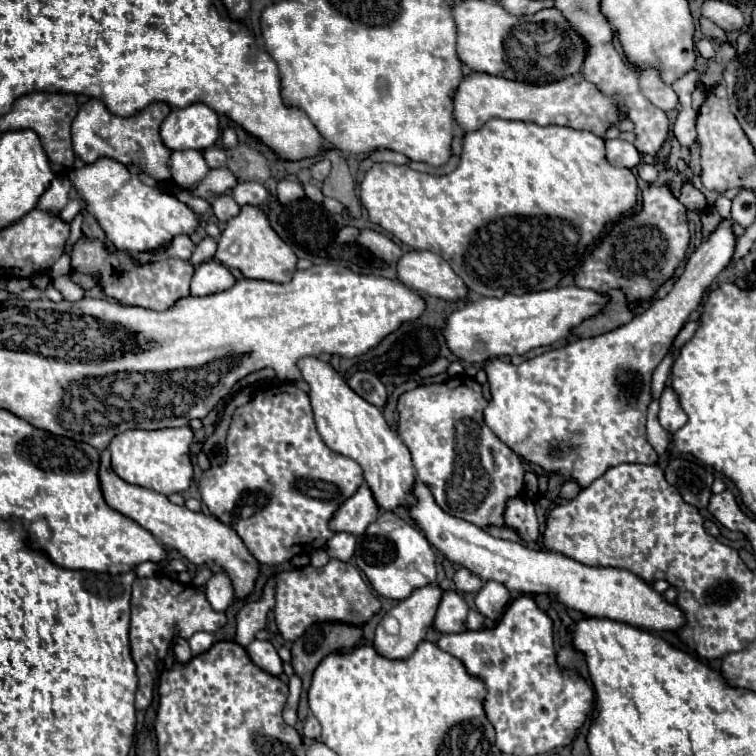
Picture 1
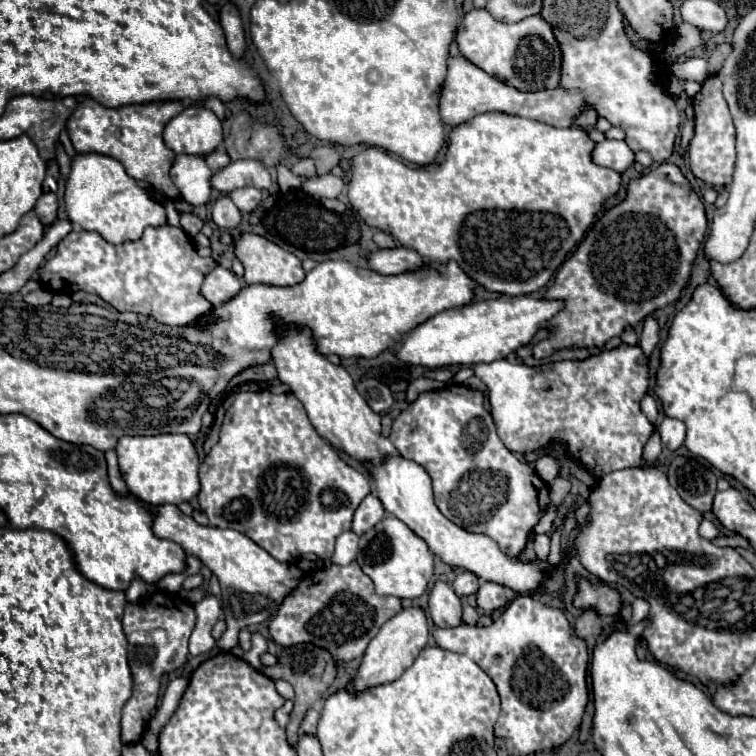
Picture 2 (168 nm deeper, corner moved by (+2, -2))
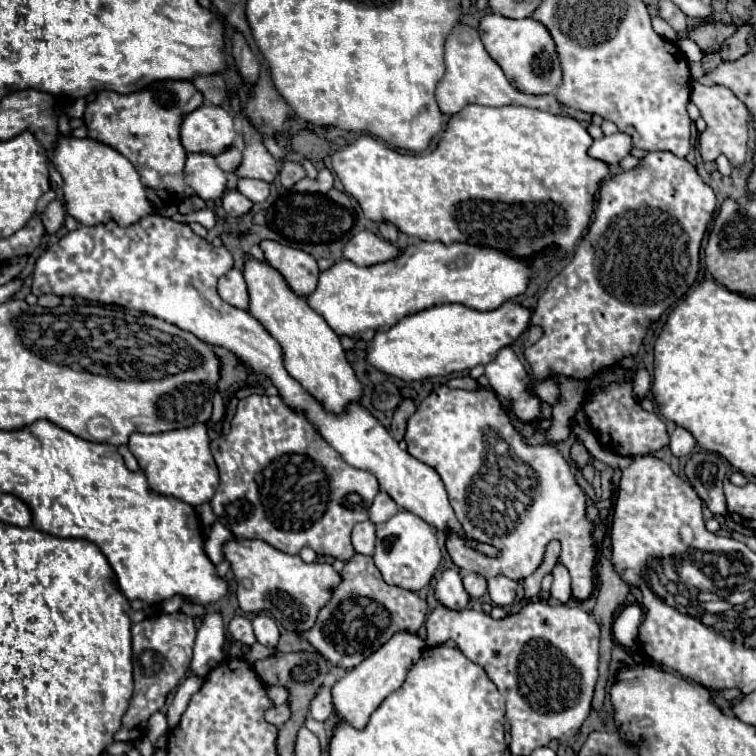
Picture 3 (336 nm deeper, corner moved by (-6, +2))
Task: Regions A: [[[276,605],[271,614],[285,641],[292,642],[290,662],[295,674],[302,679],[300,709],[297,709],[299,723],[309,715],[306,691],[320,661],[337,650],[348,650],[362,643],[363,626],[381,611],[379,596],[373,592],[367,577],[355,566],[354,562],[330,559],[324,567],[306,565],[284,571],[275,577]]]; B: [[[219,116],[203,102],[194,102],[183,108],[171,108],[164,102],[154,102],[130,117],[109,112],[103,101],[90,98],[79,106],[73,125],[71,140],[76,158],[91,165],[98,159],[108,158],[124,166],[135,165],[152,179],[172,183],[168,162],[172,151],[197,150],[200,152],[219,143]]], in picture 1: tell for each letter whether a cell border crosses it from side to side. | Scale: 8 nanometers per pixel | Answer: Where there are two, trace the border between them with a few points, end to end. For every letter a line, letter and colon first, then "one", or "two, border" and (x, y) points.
A: two, border (362, 626), (338, 620), (316, 621), (292, 642)
B: two, border (171, 108), (163, 118), (158, 132), (162, 142), (171, 151)

